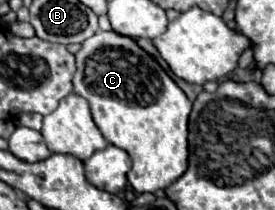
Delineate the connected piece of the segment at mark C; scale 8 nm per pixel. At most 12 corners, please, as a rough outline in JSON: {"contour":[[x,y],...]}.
{"contour":[[98,31],[74,93],[128,183],[154,193],[188,169],[192,103],[134,39]]}

